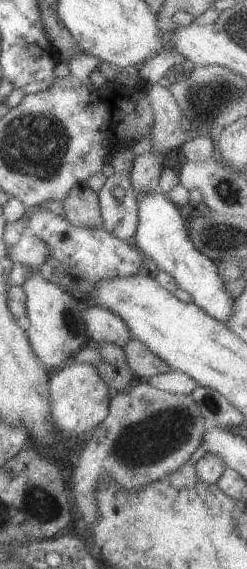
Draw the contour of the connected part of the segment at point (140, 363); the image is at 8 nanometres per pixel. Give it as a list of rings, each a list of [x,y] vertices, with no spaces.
[[[136,338],[128,339],[128,342],[123,346],[123,351],[125,352],[127,367],[136,379],[146,380],[156,374],[164,374],[170,369],[164,360],[160,360],[158,356],[152,354]]]

